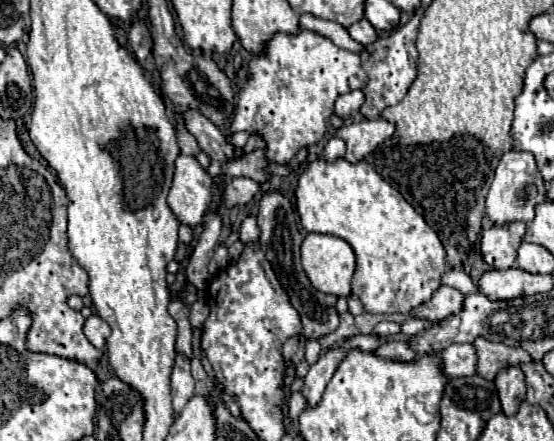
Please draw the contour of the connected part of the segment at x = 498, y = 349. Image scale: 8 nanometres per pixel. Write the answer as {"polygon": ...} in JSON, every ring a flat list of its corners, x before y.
{"polygon":[[484,337,474,341,478,349,478,375,492,381,500,369,518,367,522,363,530,363,532,357,522,347,508,347,504,343,492,343]]}

